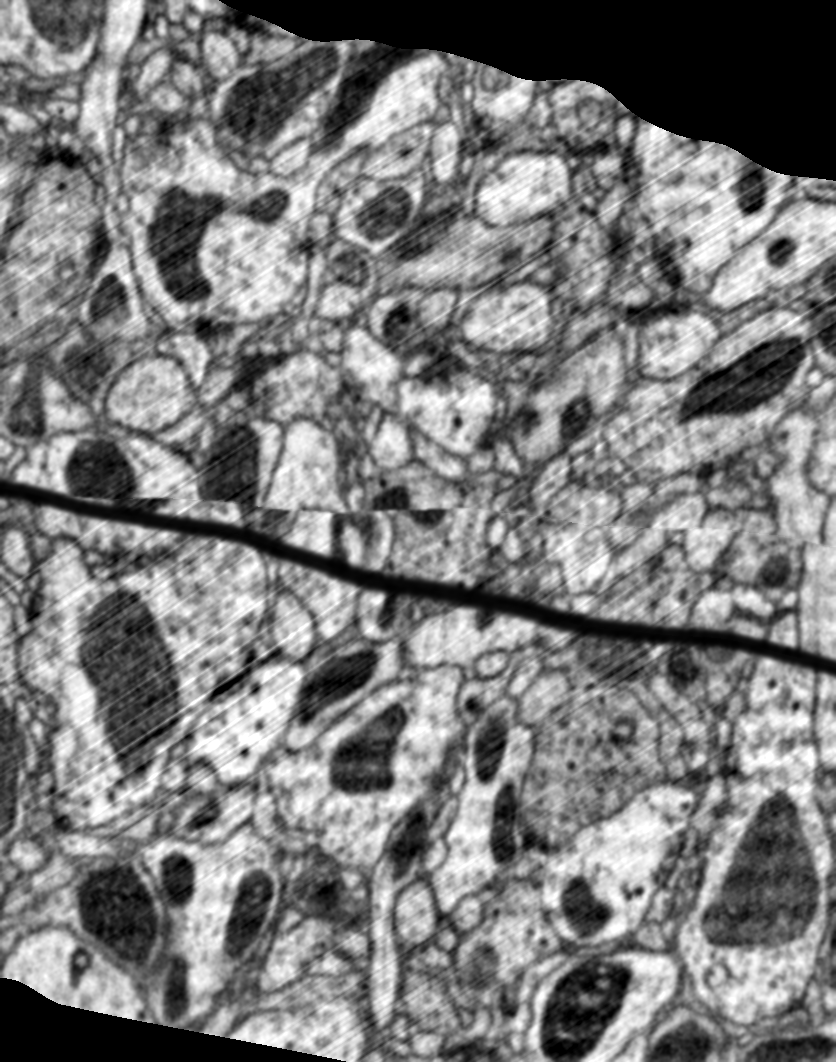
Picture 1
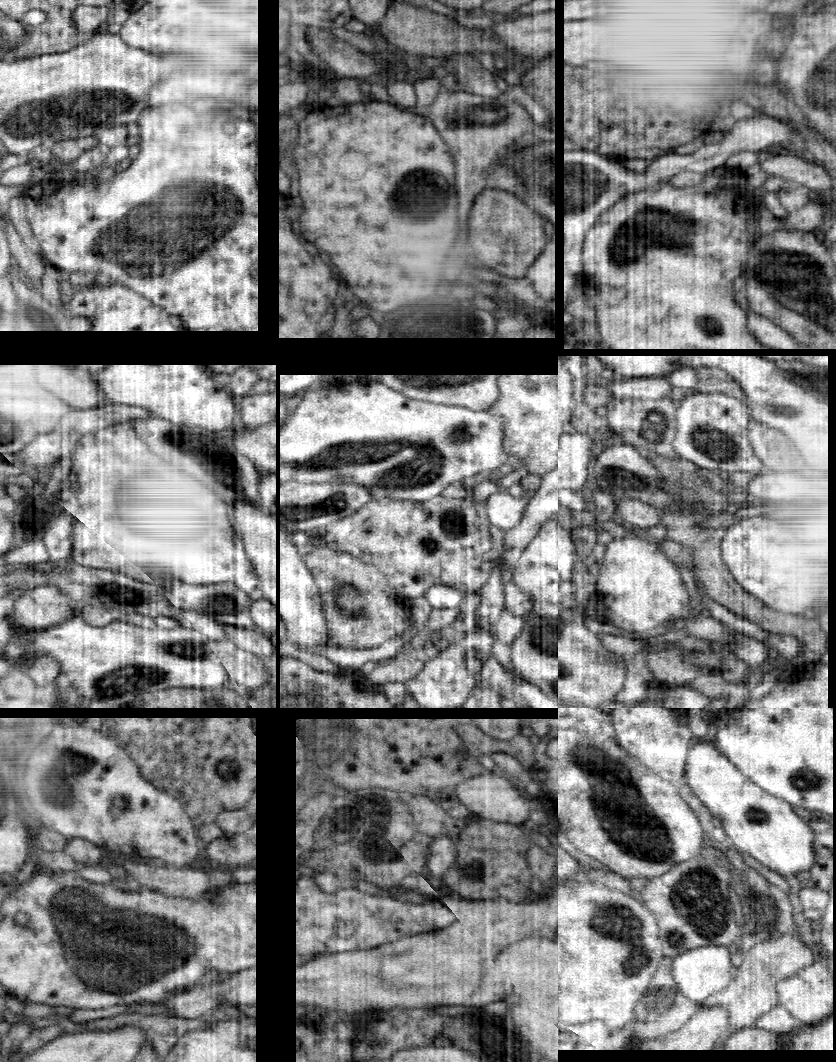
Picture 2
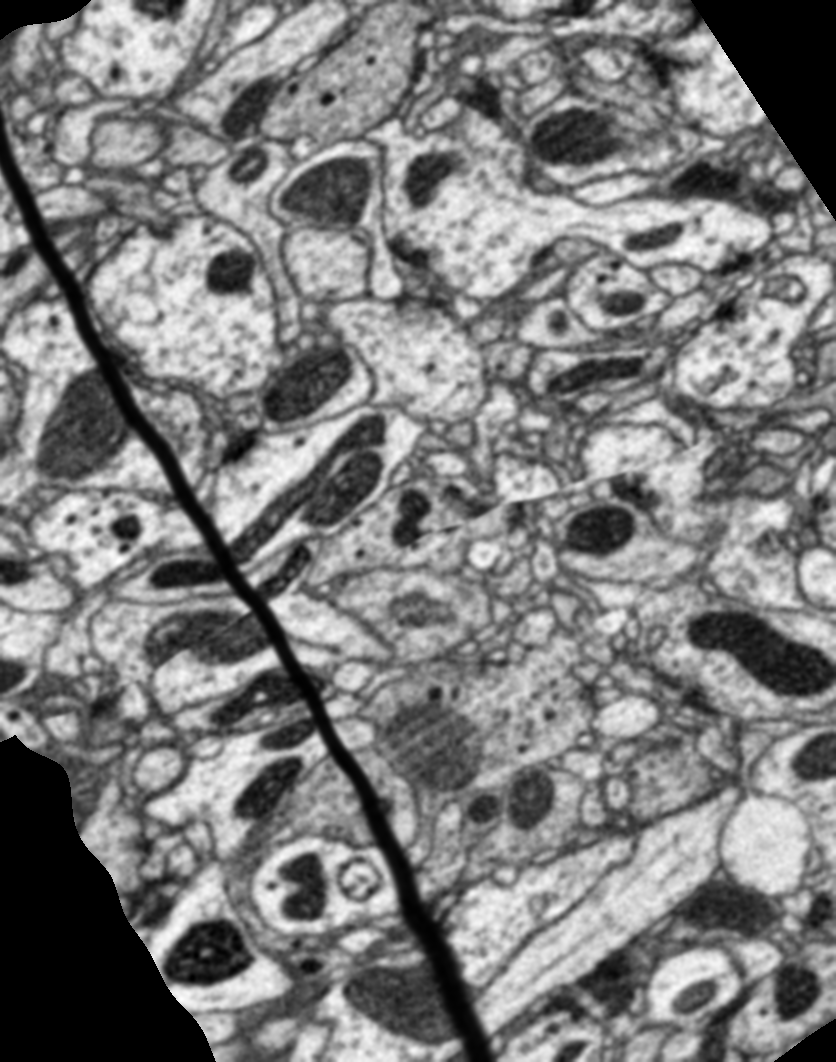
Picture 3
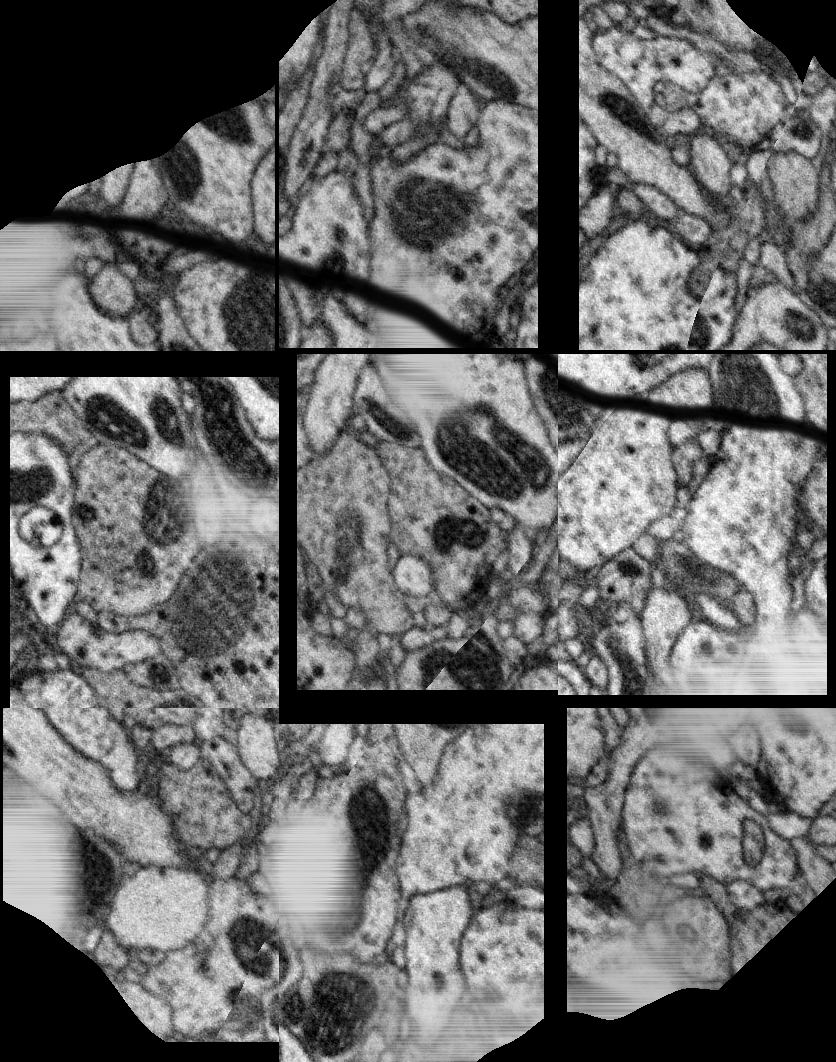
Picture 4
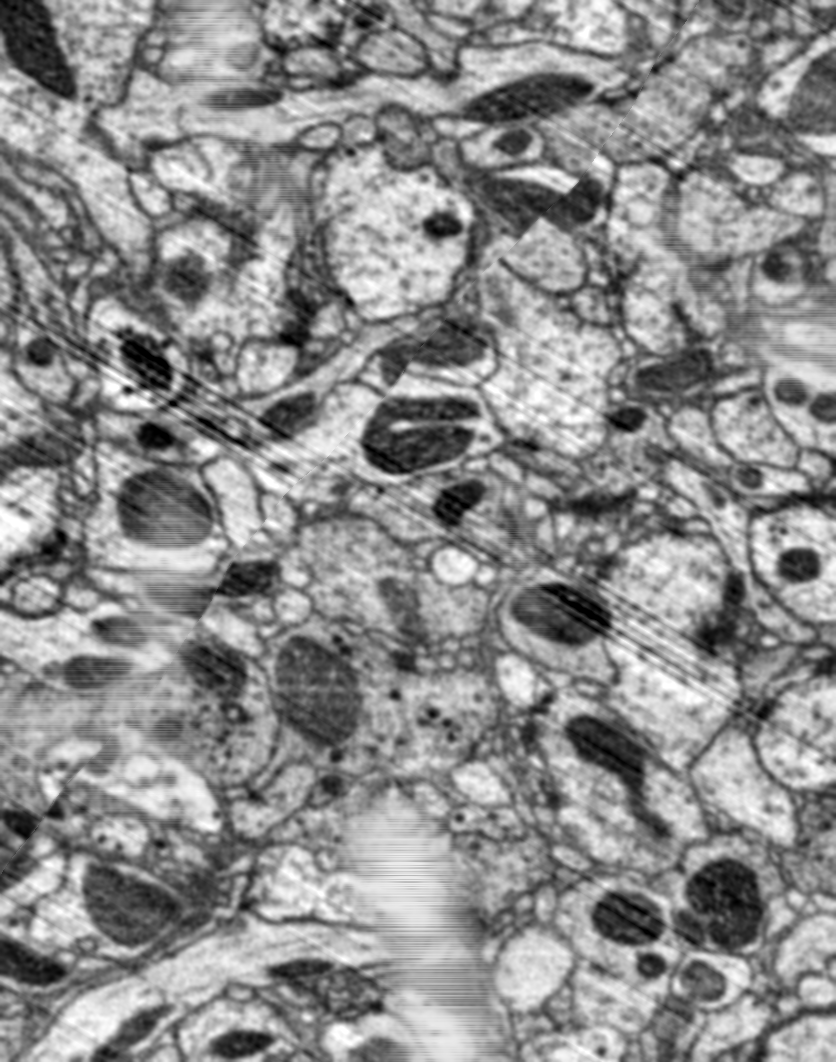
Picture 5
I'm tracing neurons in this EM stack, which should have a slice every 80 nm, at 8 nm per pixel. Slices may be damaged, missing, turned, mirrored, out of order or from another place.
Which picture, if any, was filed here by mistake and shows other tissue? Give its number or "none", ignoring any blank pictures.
none

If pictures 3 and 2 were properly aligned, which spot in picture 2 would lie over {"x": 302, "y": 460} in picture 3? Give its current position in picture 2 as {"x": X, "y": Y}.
{"x": 390, "y": 424}

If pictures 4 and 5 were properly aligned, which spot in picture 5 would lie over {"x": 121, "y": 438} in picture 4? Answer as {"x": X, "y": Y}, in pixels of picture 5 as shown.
{"x": 114, "y": 679}

